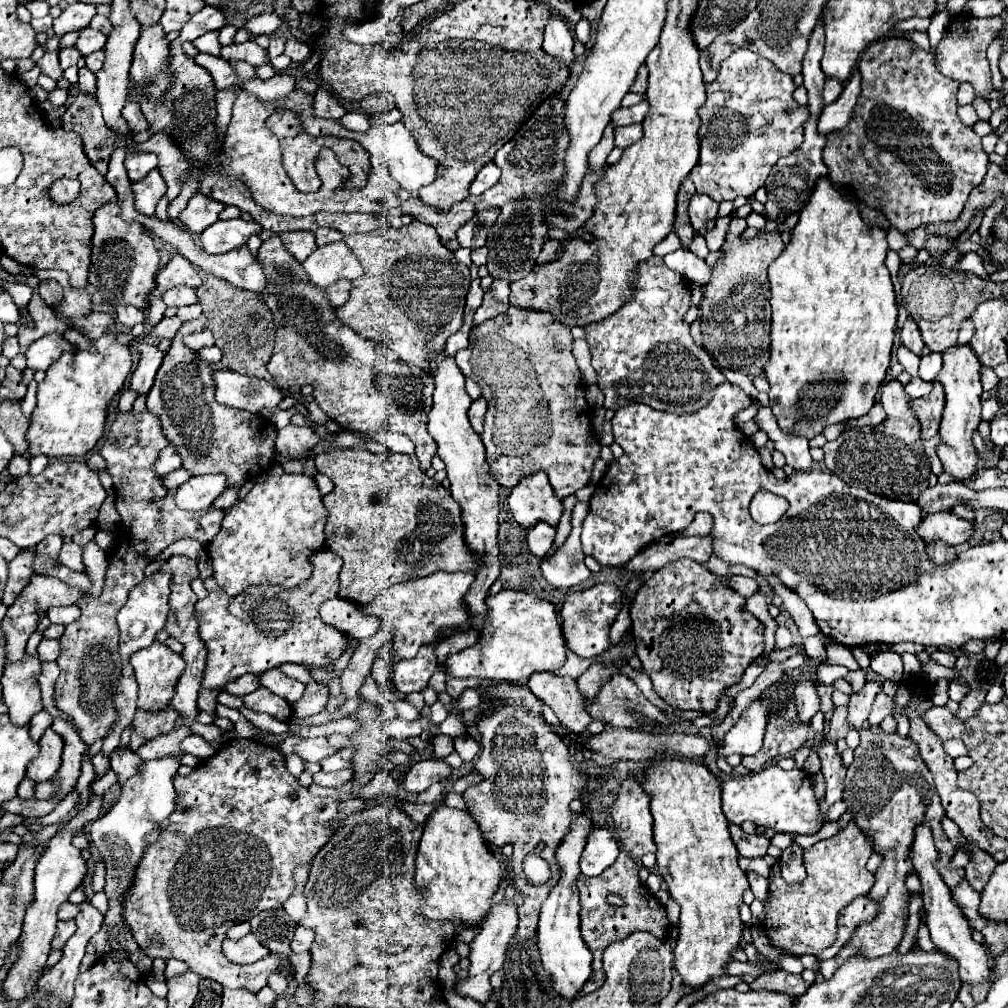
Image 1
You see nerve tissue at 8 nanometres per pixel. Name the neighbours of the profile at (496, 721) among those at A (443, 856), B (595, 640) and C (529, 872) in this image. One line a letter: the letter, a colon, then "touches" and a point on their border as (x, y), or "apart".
A: touches (479, 829)
B: apart
C: touches (546, 862)

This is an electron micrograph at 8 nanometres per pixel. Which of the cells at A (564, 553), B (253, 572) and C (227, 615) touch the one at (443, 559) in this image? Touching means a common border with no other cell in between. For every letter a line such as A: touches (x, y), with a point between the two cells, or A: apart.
A: apart
B: touches (325, 522)
C: touches (341, 566)

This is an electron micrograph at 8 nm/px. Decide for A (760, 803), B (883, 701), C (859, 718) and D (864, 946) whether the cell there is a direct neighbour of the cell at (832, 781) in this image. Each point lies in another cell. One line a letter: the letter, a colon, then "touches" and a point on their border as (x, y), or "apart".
A: touches (818, 813)
B: apart
C: apart
D: touches (844, 784)

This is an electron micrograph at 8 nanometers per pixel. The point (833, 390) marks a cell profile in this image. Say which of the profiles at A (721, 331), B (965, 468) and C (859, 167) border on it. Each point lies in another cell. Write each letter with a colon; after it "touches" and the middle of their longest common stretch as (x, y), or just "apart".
A: touches (770, 307)
B: apart
C: touches (845, 187)

